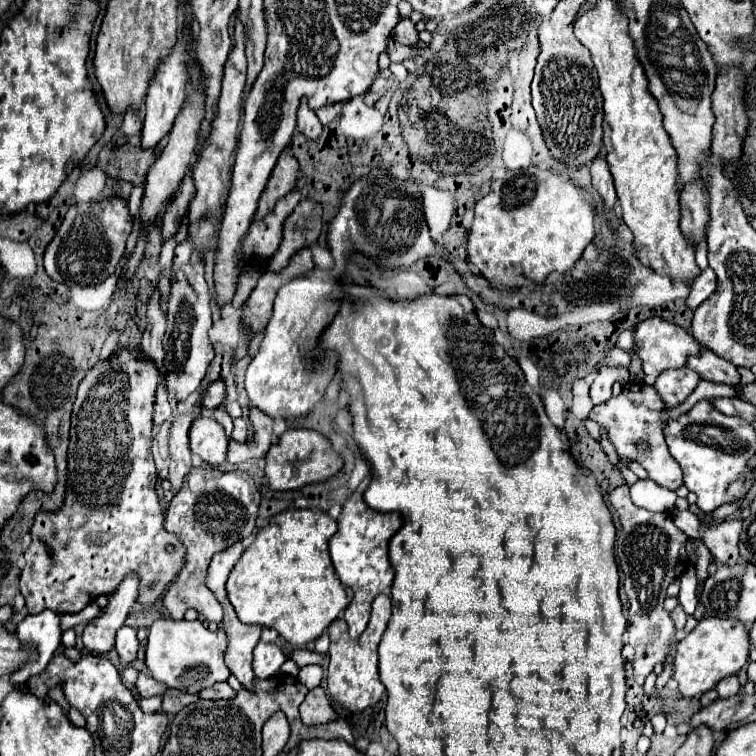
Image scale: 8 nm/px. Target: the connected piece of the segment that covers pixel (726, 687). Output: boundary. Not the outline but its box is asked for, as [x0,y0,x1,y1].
[715,675,741,697]

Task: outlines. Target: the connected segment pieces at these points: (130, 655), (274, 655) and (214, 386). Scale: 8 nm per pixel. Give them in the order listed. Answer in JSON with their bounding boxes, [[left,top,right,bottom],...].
[[115,625,139,665],[253,643,287,679],[205,381,225,409]]

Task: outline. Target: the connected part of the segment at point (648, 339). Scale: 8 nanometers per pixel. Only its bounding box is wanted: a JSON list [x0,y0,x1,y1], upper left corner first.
[635,317,701,385]

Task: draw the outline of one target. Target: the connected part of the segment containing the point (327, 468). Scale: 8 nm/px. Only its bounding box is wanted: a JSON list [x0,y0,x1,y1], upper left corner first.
[265,429,343,491]

